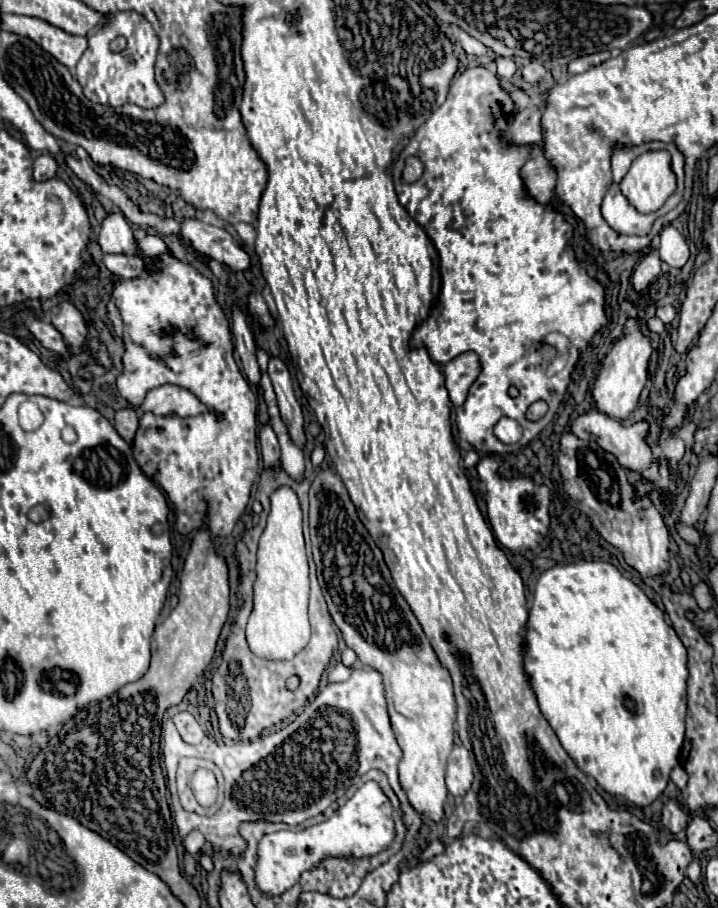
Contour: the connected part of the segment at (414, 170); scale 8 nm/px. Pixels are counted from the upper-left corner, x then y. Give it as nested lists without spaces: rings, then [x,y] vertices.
[[[408,157],[406,159],[406,167],[404,167],[404,173],[402,173],[402,179],[406,183],[416,183],[424,173],[424,165],[418,157]]]

